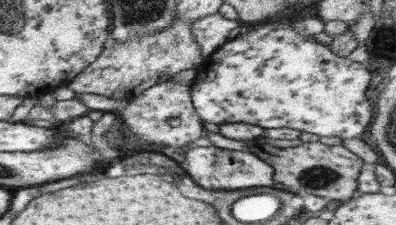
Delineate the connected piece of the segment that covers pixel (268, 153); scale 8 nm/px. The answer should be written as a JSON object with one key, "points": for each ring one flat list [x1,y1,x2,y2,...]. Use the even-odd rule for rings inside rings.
{"points":[[261,135,253,140,247,140,246,146,249,152,257,155,261,161,273,168,273,181,287,185,287,191,295,195,317,195,326,200,349,200,351,193,355,191,357,178,360,174,363,161,342,147,342,145,325,145,320,142,303,142,296,147,271,147,261,142,266,135]]}

